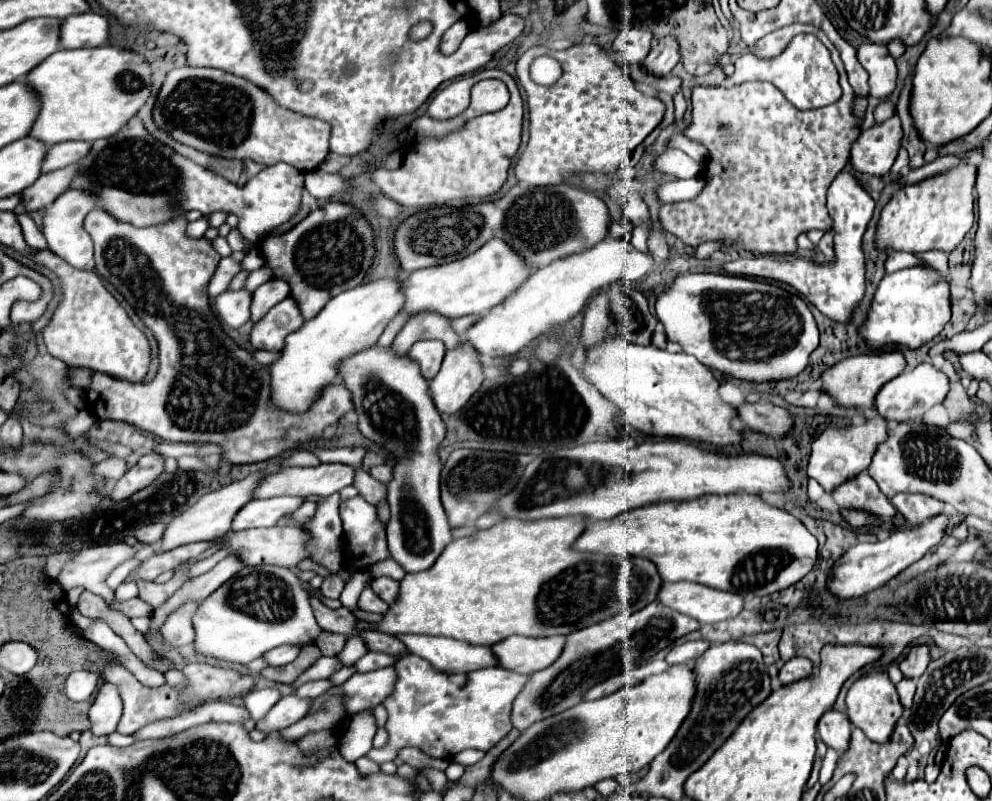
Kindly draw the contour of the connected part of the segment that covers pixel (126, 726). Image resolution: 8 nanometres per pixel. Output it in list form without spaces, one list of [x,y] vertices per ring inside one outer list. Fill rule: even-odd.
[[[190,663],[184,667],[184,677],[186,677],[186,685],[184,689],[176,689],[168,683],[164,683],[162,687],[144,687],[140,685],[132,673],[128,673],[122,667],[116,667],[114,673],[114,683],[120,685],[120,695],[124,701],[124,713],[122,719],[118,723],[118,733],[122,735],[132,735],[134,731],[138,731],[140,727],[160,721],[160,719],[170,719],[182,713],[192,711],[198,703],[208,703],[208,701],[236,701],[238,697],[246,695],[246,691],[250,691],[250,687],[254,685],[254,679],[250,675],[232,671],[232,669],[220,669],[220,667],[212,667],[212,665],[204,665],[204,663]]]

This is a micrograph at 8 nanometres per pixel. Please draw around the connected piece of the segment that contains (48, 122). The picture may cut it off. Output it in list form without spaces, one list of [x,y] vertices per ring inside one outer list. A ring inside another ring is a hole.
[[[96,47],[96,49],[60,49],[36,65],[26,77],[24,83],[32,87],[40,97],[40,113],[28,133],[28,137],[40,139],[46,145],[56,145],[62,141],[96,141],[112,137],[128,119],[144,105],[152,89],[152,71],[144,63],[142,55],[118,49],[118,47]]]

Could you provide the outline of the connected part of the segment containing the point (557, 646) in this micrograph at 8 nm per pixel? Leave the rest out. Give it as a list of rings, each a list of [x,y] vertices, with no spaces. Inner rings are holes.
[[[508,637],[496,645],[492,645],[492,653],[496,655],[498,665],[510,671],[520,671],[530,675],[554,663],[564,647],[564,637],[548,637],[548,639],[528,639],[528,637]]]

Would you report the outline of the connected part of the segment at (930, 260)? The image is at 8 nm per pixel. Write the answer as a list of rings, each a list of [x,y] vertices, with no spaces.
[[[928,251],[928,253],[922,253],[922,255],[918,255],[918,257],[922,257],[928,265],[932,265],[936,271],[940,271],[942,279],[950,283],[950,273],[948,273],[948,257],[946,257],[946,253],[942,253],[942,251]]]

